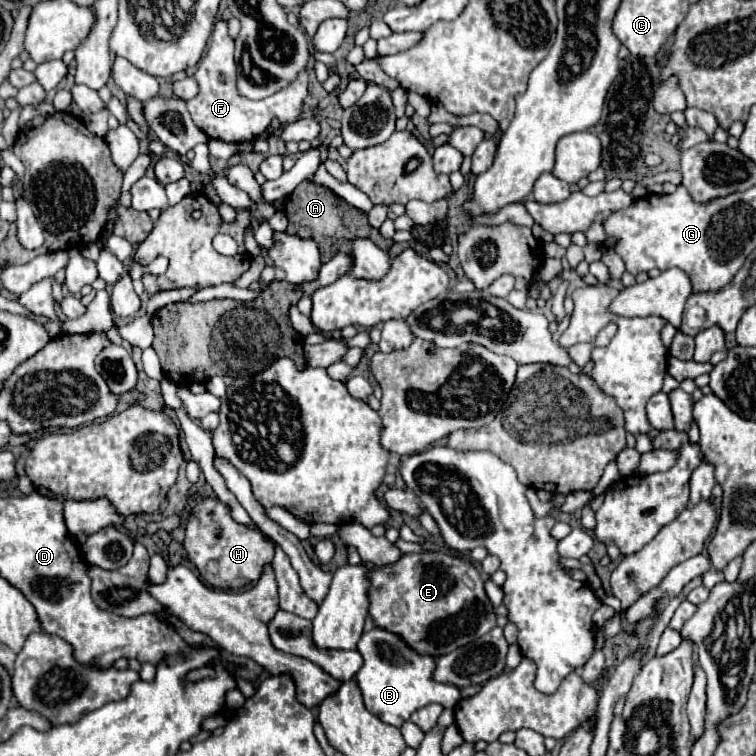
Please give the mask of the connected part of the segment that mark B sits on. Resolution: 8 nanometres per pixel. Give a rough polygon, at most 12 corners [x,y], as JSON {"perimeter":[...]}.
{"perimeter":[[382,628],[362,634],[356,680],[366,708],[400,728],[460,690],[432,680],[418,656]]}

